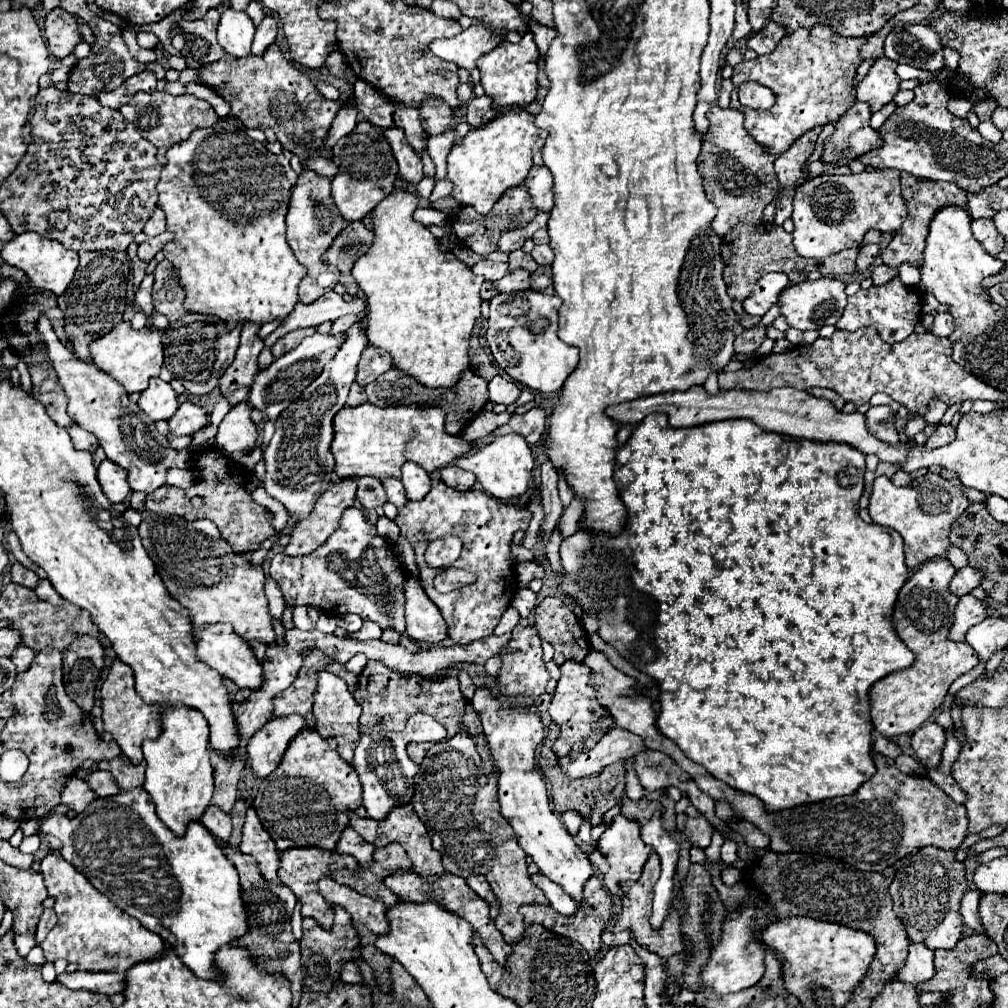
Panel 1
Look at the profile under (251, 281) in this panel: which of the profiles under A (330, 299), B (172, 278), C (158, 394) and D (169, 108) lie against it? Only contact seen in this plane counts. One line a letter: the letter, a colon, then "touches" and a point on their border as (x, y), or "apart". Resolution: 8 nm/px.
A: touches (290, 311)
B: touches (179, 283)
C: apart
D: touches (177, 142)

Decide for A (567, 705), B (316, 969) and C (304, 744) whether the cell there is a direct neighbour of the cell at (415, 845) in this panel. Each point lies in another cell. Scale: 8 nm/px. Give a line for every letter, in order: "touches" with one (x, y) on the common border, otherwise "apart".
A: apart
B: apart
C: touches (348, 815)

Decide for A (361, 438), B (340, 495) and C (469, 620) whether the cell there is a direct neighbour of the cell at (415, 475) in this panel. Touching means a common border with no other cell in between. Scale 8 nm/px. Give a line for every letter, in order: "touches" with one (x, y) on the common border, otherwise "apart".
A: touches (415, 463)
B: apart
C: touches (423, 496)

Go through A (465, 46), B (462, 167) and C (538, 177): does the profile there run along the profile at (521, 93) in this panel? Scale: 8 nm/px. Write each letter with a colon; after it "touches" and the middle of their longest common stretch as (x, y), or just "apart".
A: touches (487, 52)
B: touches (511, 106)
C: apart

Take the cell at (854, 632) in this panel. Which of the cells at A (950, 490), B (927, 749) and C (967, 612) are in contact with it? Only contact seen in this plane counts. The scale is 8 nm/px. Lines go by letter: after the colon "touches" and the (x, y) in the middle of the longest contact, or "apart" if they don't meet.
A: touches (901, 539)
B: apart
C: apart

